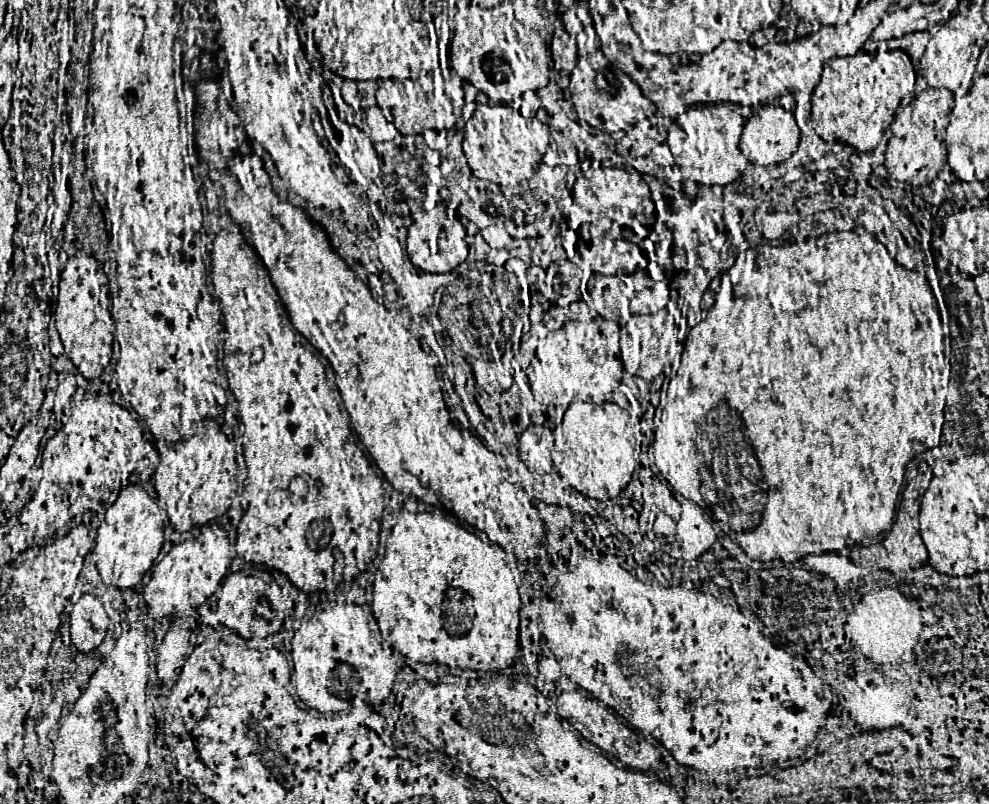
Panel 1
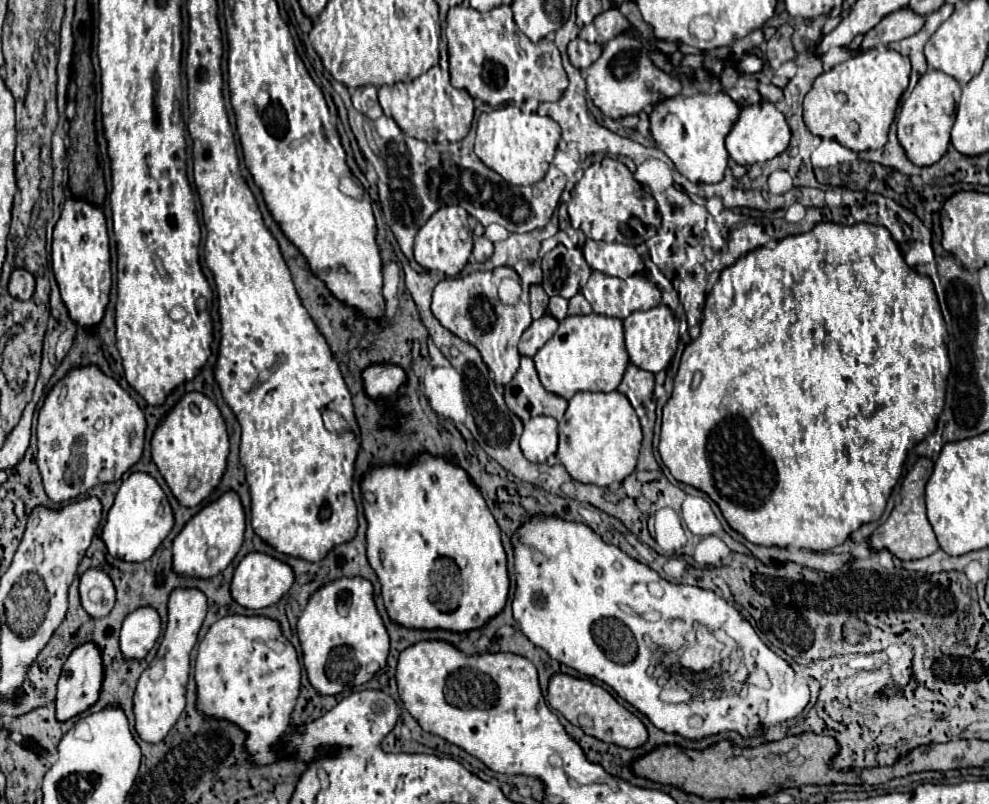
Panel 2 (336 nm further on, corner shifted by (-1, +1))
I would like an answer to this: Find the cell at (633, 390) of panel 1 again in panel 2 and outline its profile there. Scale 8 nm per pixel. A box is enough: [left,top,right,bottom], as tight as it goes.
[617,364,655,408]

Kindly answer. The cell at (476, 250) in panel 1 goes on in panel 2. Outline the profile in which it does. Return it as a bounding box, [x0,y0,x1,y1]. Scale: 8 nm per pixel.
[473,236,493,262]

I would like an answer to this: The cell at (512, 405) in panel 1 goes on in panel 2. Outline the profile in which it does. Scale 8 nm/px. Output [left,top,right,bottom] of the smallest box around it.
[505,356,567,422]

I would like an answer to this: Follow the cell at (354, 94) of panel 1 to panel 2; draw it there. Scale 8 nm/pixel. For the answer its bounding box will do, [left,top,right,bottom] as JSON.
[351,86,383,120]

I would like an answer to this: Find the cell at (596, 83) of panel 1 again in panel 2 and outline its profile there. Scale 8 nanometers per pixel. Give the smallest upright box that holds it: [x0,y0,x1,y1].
[585,34,681,120]

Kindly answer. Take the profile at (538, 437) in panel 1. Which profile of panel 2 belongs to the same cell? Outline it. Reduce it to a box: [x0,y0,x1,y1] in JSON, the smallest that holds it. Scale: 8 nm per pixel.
[521,416,557,462]

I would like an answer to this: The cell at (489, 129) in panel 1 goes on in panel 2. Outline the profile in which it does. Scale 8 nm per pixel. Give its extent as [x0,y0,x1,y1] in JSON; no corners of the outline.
[475,106,561,186]

